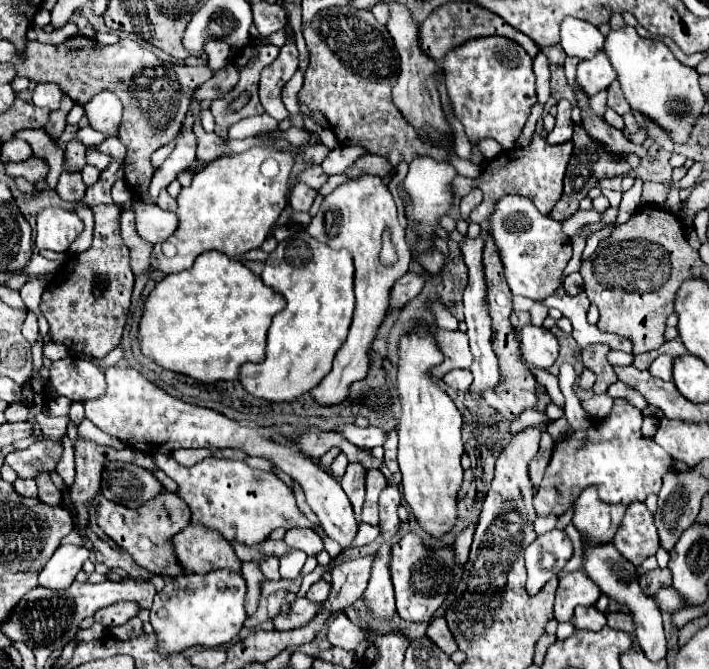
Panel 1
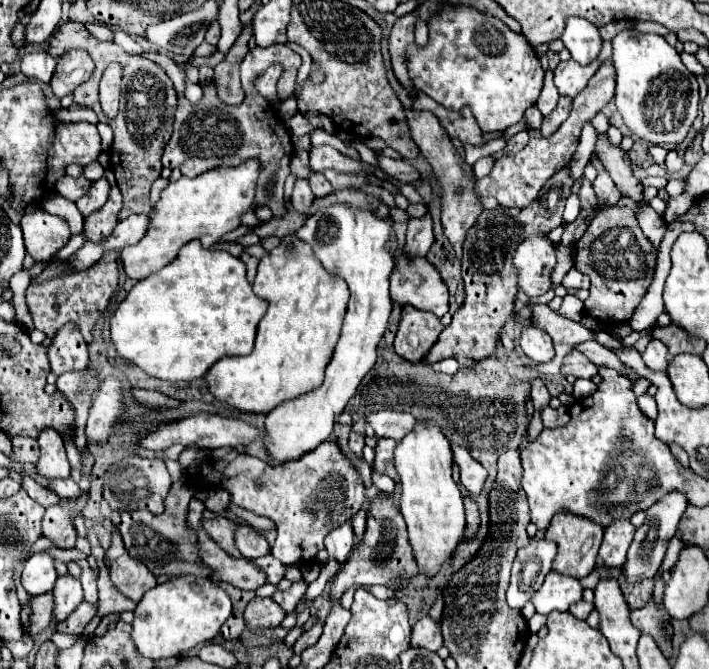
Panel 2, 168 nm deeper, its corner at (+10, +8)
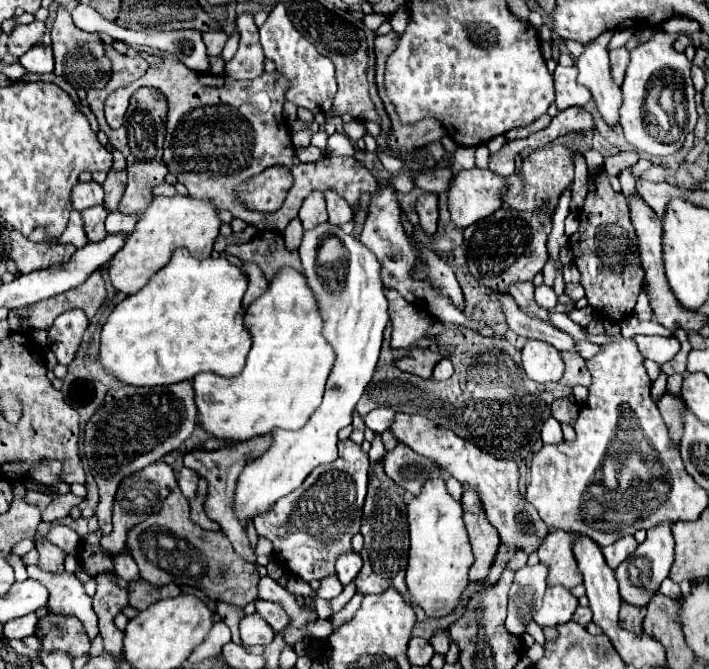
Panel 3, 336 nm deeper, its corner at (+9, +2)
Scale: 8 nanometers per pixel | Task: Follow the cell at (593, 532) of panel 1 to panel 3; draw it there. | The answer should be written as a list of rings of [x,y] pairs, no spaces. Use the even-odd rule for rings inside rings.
[[[555,531],[549,533],[543,545],[539,547],[537,555],[539,561],[549,569],[547,575],[547,585],[563,585],[567,589],[573,589],[575,585],[583,583],[583,575],[577,569],[577,561],[573,557],[573,539],[571,533],[565,531]]]

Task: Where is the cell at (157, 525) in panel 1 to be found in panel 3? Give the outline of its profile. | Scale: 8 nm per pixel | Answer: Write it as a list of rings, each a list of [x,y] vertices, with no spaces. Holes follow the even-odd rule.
[[[179,487],[171,491],[157,515],[151,515],[129,531],[127,547],[139,565],[141,577],[153,585],[177,583],[195,587],[215,601],[225,601],[237,607],[245,607],[259,599],[257,585],[261,577],[255,571],[255,565],[241,559],[221,531],[207,531],[191,523],[189,501],[181,495]]]

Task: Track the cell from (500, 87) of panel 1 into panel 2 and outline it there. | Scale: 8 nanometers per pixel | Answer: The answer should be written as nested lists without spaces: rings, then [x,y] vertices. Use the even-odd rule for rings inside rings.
[[[450,7],[434,15],[428,21],[428,29],[430,29],[430,41],[424,49],[420,49],[418,45],[408,47],[410,79],[428,97],[432,97],[434,101],[438,101],[440,105],[452,111],[470,107],[478,125],[486,133],[498,133],[508,129],[510,125],[522,119],[528,107],[536,103],[542,89],[542,81],[544,81],[544,71],[540,67],[540,61],[534,49],[524,41],[524,37],[518,33],[512,33],[500,19],[486,17],[486,13],[480,13],[468,7]]]

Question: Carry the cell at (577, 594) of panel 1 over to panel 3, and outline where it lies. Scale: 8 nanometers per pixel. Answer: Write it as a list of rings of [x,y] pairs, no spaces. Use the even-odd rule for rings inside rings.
[[[557,585],[557,587],[547,587],[543,605],[535,613],[535,623],[541,627],[557,627],[567,621],[571,621],[573,611],[577,609],[577,599],[569,593],[569,589]]]

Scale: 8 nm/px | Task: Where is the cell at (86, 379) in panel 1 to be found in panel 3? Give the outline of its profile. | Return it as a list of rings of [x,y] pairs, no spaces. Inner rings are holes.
[[[73,309],[59,315],[53,327],[49,327],[49,347],[61,365],[69,365],[73,361],[87,325],[87,315],[81,309]]]

